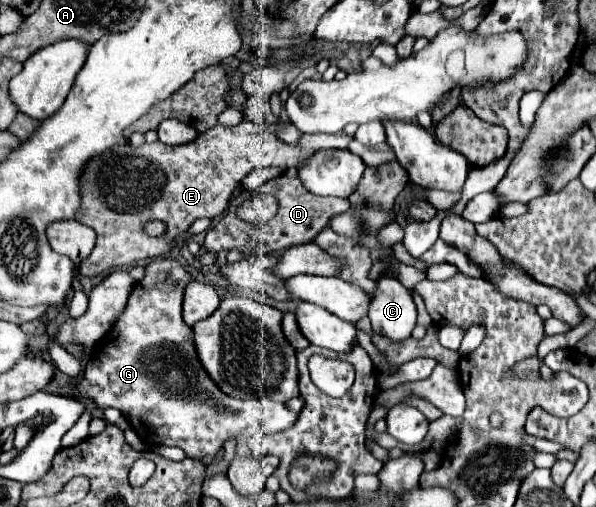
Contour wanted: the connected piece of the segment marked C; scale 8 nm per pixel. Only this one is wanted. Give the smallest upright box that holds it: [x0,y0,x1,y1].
[368,270,416,340]

